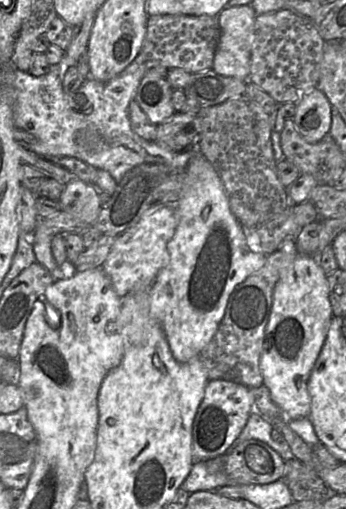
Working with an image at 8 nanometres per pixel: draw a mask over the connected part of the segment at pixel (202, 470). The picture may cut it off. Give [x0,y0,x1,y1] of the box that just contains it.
[181,461,237,493]

